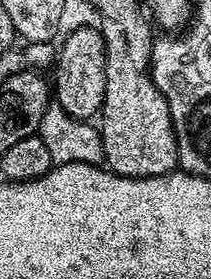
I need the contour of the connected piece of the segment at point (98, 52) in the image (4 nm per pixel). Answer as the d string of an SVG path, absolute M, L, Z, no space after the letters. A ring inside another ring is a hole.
M83 25L75 29L63 41L63 46L58 46L57 60L54 62L55 79L53 77L53 97L66 113L78 121L91 121L100 116L103 100L105 99L105 43L103 34L98 28L90 29Z

